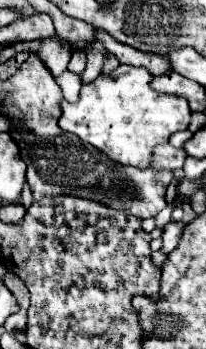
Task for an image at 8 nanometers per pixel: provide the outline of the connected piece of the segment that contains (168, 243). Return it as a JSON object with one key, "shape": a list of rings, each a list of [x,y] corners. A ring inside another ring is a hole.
{"shape":[[[167,223],[165,231],[163,231],[163,235],[161,235],[161,239],[163,239],[161,251],[163,251],[165,255],[167,255],[167,253],[171,253],[171,251],[177,247],[179,237],[181,237],[181,231],[183,231],[183,227],[181,227],[181,225],[177,225],[177,223]]]}

